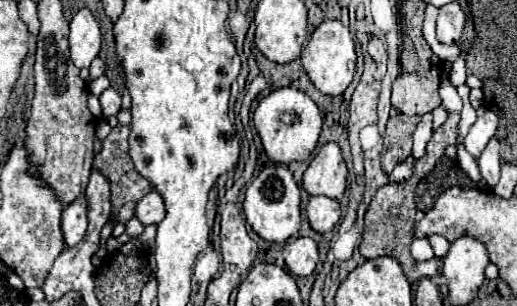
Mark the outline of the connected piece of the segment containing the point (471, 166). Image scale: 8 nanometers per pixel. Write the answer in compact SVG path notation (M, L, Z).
M458 136L458 164L460 164L460 168L466 172L466 176L474 182L474 186L478 186L480 184L480 170L478 170L478 162L476 162L476 158L474 156L470 156L466 150L464 150L464 146L462 146L462 136Z

